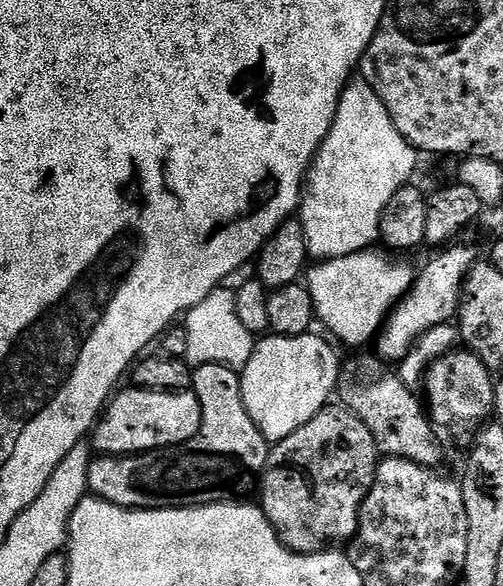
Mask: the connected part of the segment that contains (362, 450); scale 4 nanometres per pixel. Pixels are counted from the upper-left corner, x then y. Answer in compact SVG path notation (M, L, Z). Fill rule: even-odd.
M328 404L323 411L290 432L268 451L268 459L258 479L258 505L283 546L297 554L318 554L327 551L335 542L347 543L356 532L360 505L372 487L378 451L370 430L343 405Z

